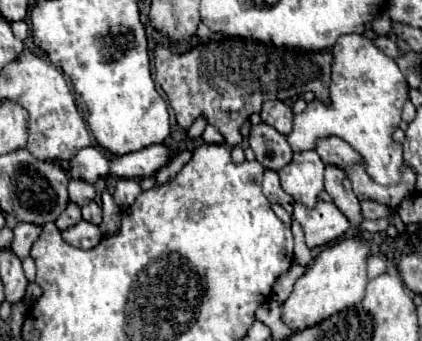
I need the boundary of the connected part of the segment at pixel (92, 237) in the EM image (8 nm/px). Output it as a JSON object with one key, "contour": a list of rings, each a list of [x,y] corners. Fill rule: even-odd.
{"contour":[[[82,220],[82,222],[78,222],[76,226],[64,230],[64,232],[62,232],[62,238],[64,238],[68,244],[76,246],[76,248],[92,250],[94,246],[100,244],[102,232],[100,232],[98,226],[94,226],[94,224],[90,224],[90,222],[84,222],[84,220]]]}

